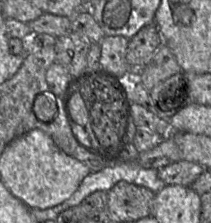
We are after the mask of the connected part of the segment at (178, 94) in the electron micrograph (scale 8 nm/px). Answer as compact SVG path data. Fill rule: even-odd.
M183 72L155 85L149 95L159 109L154 108L154 114L168 121L179 110L189 105L188 85Z

